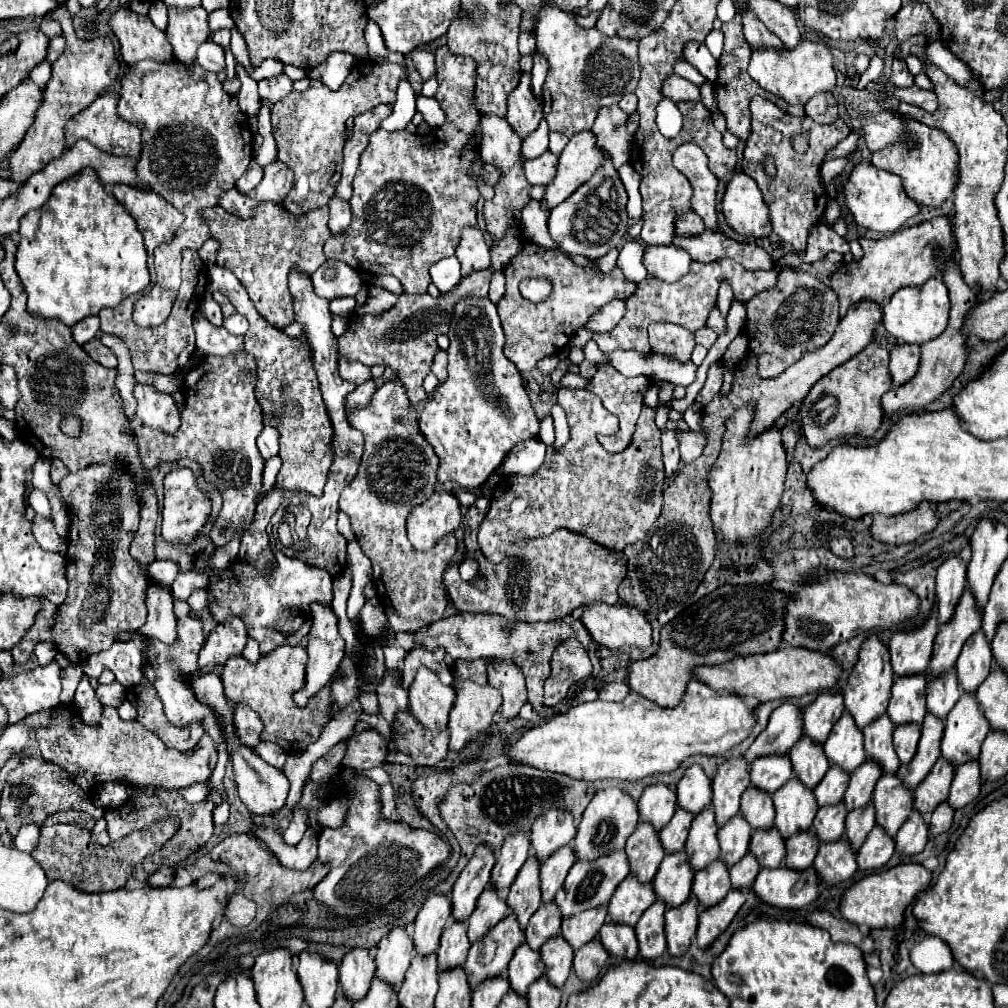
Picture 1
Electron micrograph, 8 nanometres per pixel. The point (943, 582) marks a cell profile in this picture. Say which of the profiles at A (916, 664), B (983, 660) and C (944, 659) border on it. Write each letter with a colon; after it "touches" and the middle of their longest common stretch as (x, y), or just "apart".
A: touches (936, 612)
B: apart
C: touches (954, 608)

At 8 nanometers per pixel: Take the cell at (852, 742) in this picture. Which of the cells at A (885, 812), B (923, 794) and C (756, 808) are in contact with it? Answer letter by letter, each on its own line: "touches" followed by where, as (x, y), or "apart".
A: apart
B: apart
C: apart

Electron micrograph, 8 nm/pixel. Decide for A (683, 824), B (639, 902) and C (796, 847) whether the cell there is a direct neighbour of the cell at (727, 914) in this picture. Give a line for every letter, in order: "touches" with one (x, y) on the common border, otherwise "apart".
A: apart
B: apart
C: apart

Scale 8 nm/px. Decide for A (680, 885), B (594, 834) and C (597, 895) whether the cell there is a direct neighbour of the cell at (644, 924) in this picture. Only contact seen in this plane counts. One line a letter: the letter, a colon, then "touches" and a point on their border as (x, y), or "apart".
A: touches (663, 901)
B: apart
C: apart

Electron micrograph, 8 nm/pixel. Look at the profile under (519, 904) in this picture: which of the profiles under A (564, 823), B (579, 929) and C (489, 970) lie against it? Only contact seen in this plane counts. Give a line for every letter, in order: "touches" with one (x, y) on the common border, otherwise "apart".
A: touches (536, 856)
B: apart
C: touches (517, 919)

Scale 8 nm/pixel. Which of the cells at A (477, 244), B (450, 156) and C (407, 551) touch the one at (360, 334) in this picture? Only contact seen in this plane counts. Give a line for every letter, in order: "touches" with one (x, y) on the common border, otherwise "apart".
A: touches (475, 271)
B: touches (414, 294)
C: touches (402, 383)

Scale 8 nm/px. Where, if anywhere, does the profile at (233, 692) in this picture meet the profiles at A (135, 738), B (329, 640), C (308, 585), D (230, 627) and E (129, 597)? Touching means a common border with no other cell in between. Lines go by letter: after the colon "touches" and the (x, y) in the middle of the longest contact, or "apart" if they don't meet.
A: apart
B: touches (304, 683)
C: touches (284, 644)
D: touches (231, 656)
E: apart

